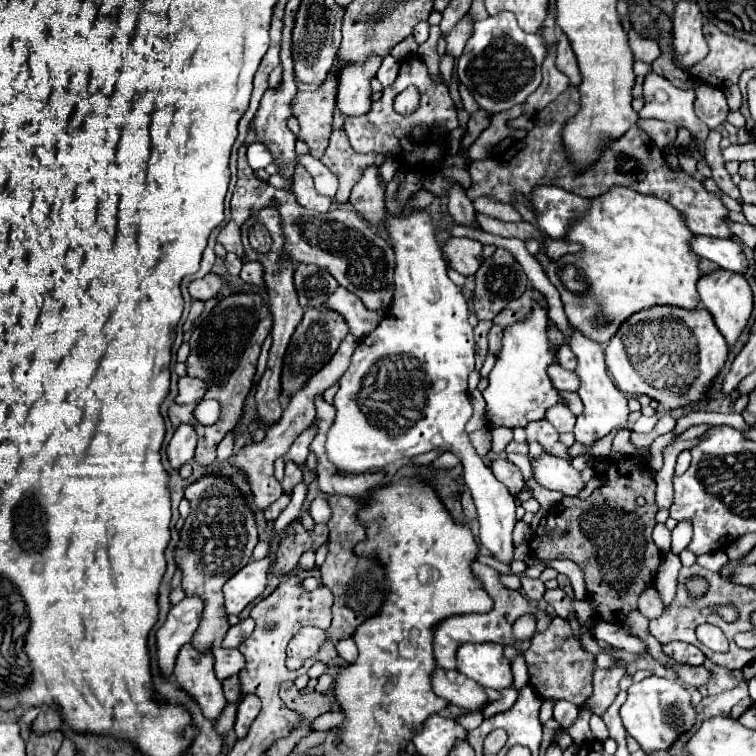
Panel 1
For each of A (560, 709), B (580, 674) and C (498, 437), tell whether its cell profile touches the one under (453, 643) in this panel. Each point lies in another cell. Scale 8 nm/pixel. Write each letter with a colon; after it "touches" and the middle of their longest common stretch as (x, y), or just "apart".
A: apart
B: touches (546, 628)
C: apart

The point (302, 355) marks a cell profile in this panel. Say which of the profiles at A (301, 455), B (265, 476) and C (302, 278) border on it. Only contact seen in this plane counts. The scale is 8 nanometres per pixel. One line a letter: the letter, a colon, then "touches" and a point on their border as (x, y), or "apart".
A: apart
B: touches (321, 367)
C: touches (315, 305)

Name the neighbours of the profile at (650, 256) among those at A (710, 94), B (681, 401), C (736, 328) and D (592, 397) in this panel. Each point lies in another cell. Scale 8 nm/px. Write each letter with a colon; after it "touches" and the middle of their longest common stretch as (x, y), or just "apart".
A: apart
B: touches (661, 305)
C: touches (698, 292)
D: touches (587, 337)

